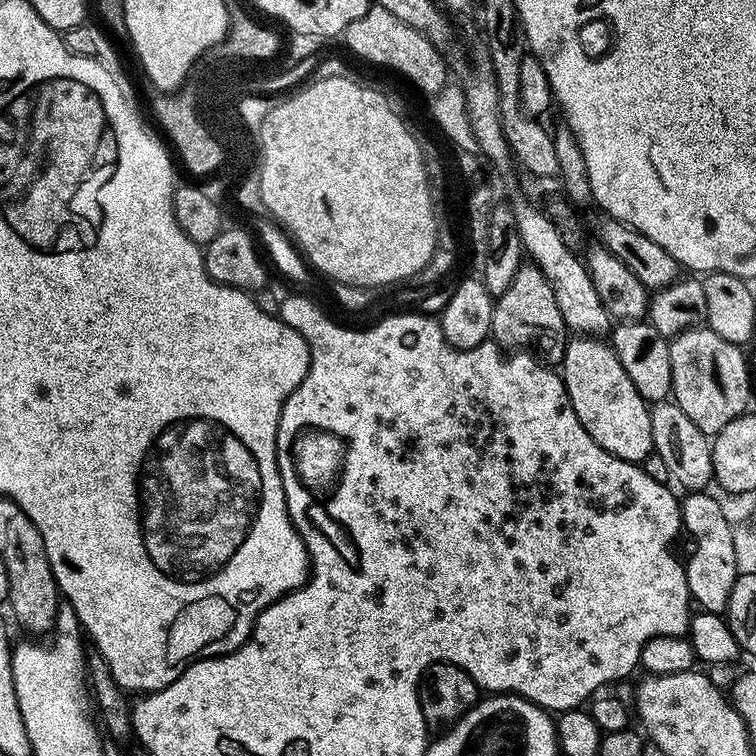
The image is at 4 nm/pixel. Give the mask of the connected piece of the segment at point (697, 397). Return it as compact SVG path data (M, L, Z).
M707 326L687 328L685 332L671 337L669 343L670 370L673 372L671 399L709 438L715 437L727 423L746 412L748 404L748 364L744 361L745 349L738 344L726 342Z

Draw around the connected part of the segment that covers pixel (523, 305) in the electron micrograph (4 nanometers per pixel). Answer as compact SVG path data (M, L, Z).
M531 262L521 263L514 280L501 296L495 297L492 306L491 339L504 350L531 350L541 361L556 366L563 361L566 337L570 329L558 310L554 290L542 274L542 270Z

